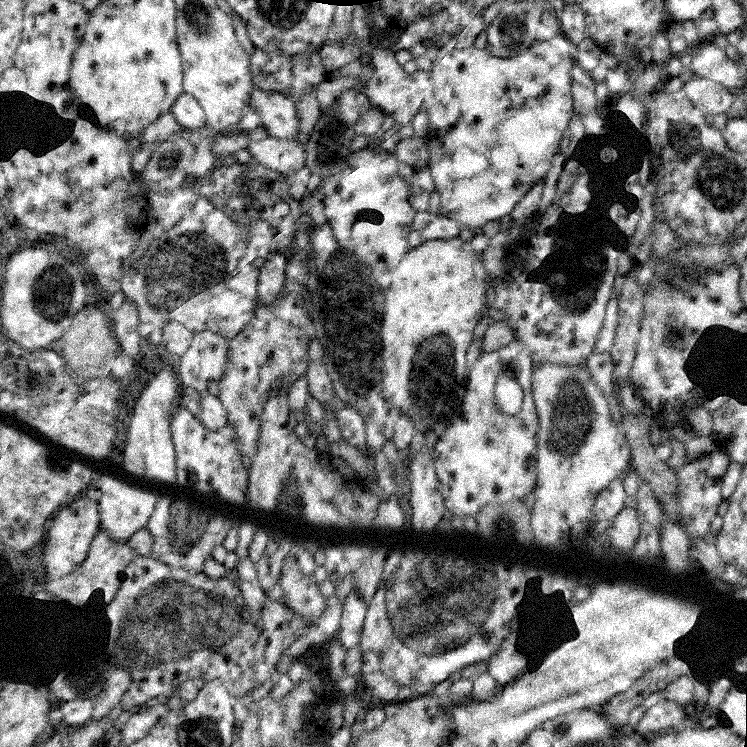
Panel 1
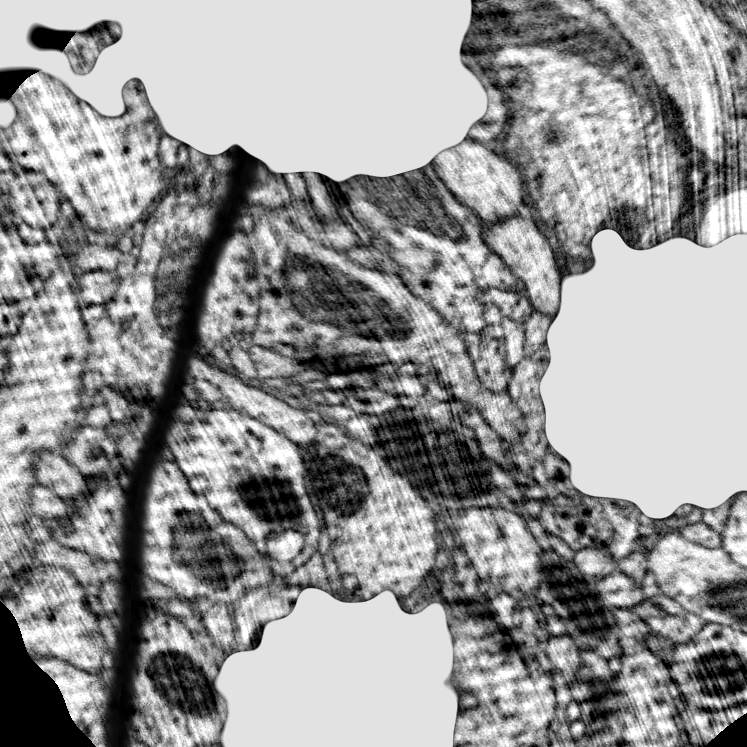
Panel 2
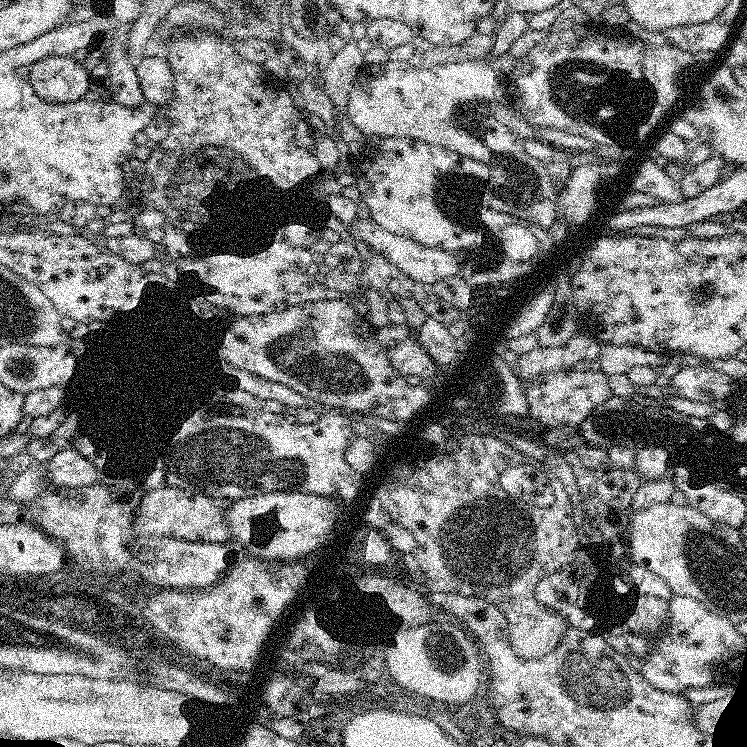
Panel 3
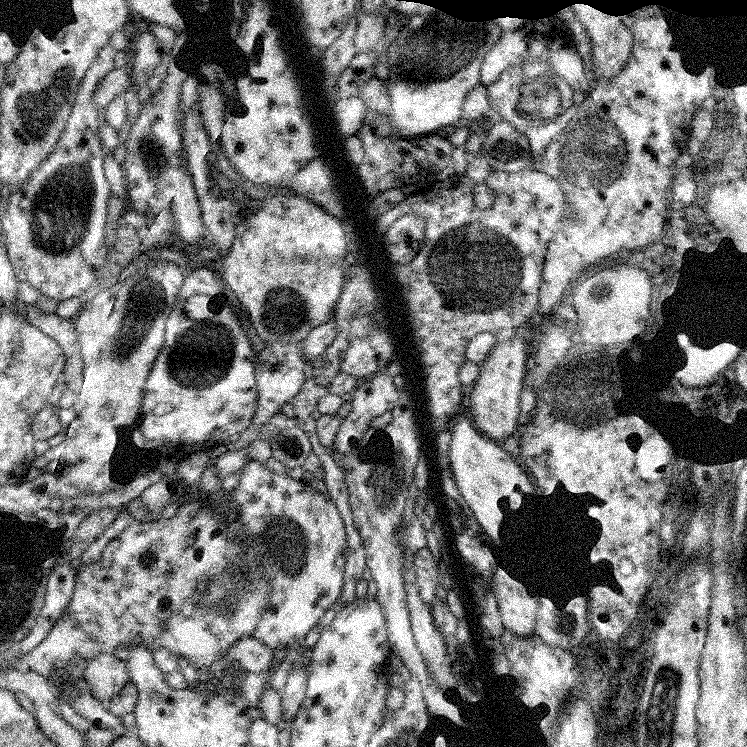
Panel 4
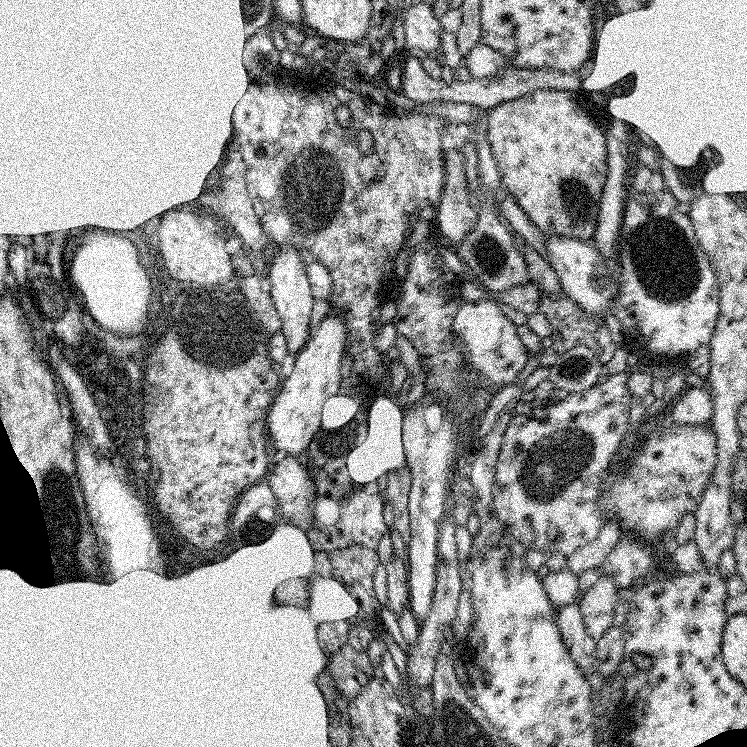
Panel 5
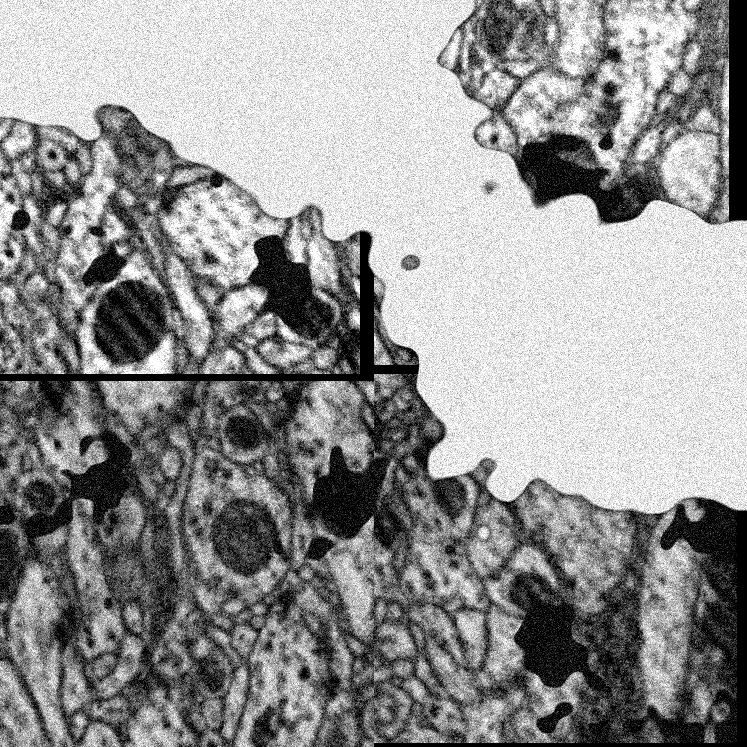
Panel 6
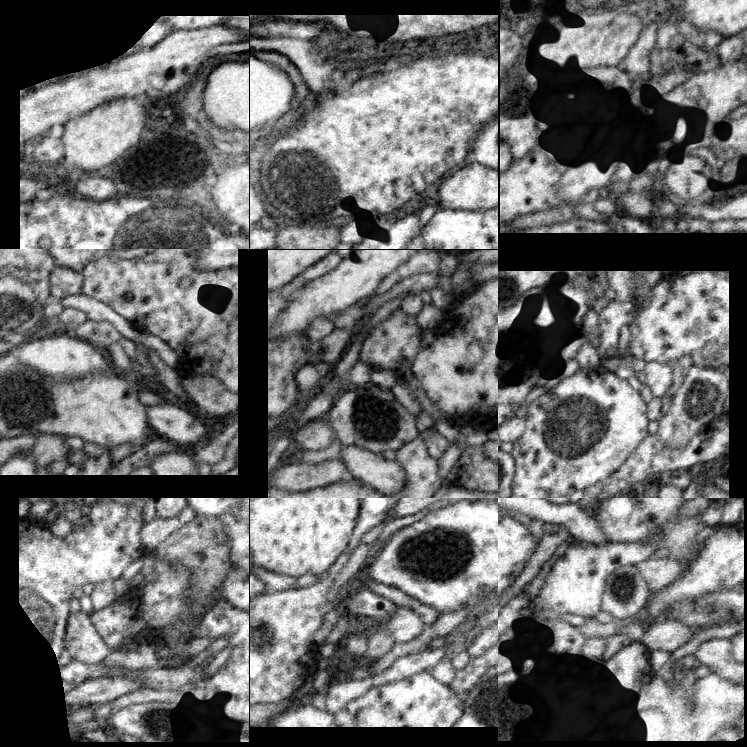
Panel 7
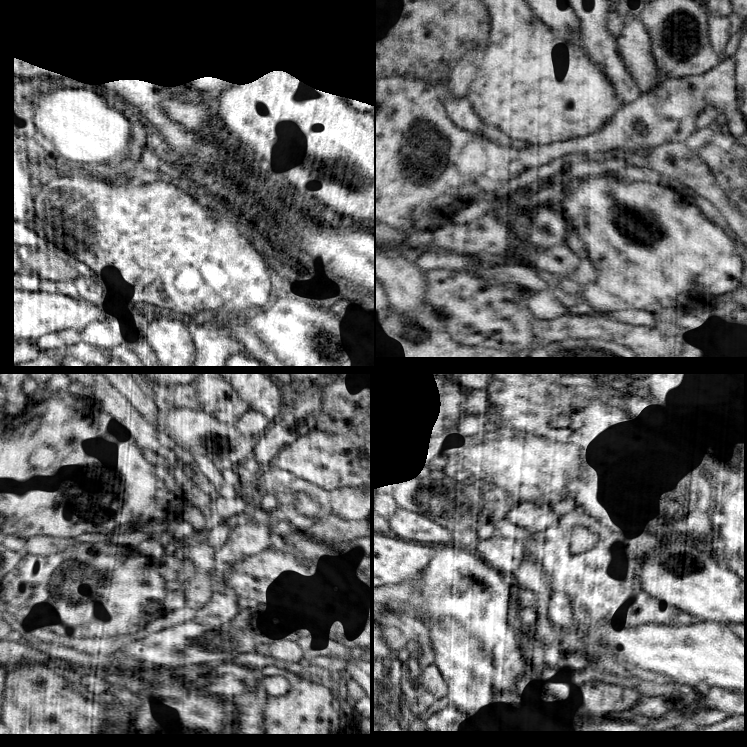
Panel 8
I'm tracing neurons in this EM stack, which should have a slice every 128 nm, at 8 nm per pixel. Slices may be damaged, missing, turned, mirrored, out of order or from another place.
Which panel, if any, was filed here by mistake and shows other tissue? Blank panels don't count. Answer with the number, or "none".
none

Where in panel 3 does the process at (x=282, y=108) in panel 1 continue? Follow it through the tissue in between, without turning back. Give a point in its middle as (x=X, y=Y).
(x=654, y=463)

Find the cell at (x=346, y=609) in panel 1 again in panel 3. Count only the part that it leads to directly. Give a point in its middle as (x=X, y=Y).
(x=135, y=249)

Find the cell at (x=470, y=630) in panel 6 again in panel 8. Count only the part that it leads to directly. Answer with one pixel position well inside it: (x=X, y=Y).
(x=214, y=395)

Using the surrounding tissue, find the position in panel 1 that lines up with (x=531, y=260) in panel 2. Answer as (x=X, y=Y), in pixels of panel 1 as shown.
(x=156, y=423)

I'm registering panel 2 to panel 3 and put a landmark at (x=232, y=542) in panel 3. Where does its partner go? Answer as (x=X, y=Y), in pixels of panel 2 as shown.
(x=477, y=153)

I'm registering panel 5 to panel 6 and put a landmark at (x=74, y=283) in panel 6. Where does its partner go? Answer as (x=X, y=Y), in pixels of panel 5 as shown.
(x=717, y=209)

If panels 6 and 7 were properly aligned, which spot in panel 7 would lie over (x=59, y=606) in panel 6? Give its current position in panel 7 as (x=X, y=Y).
(x=709, y=532)

